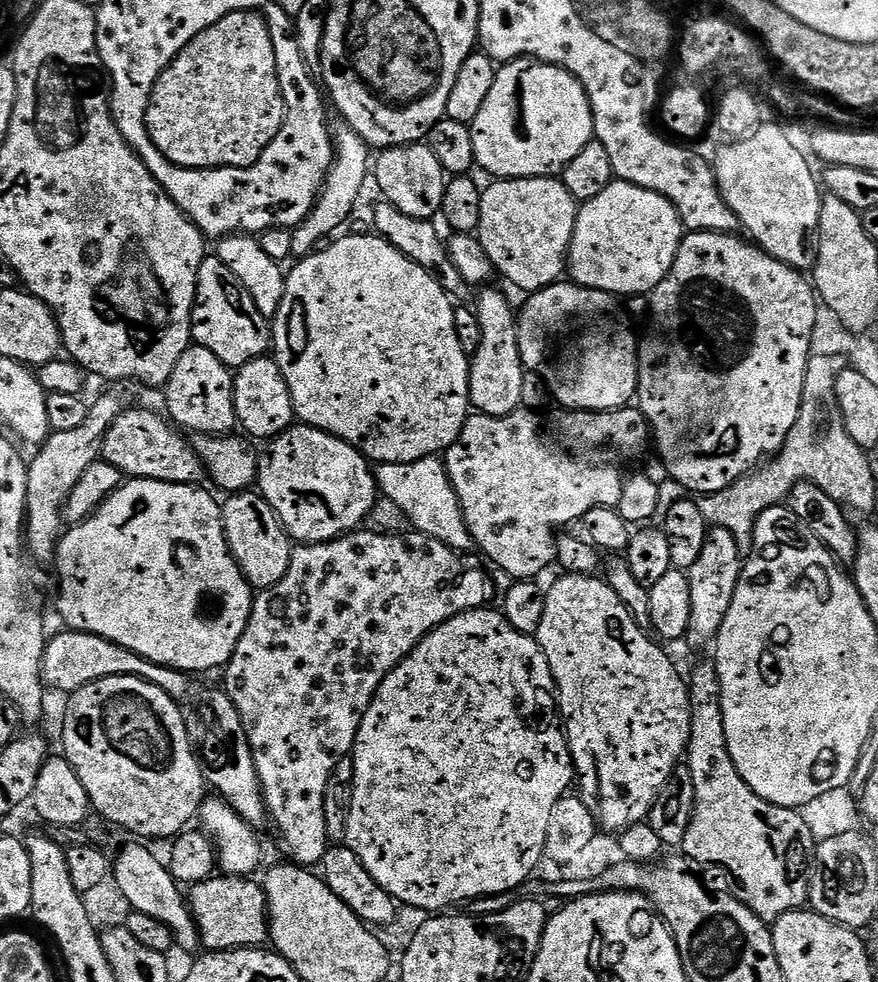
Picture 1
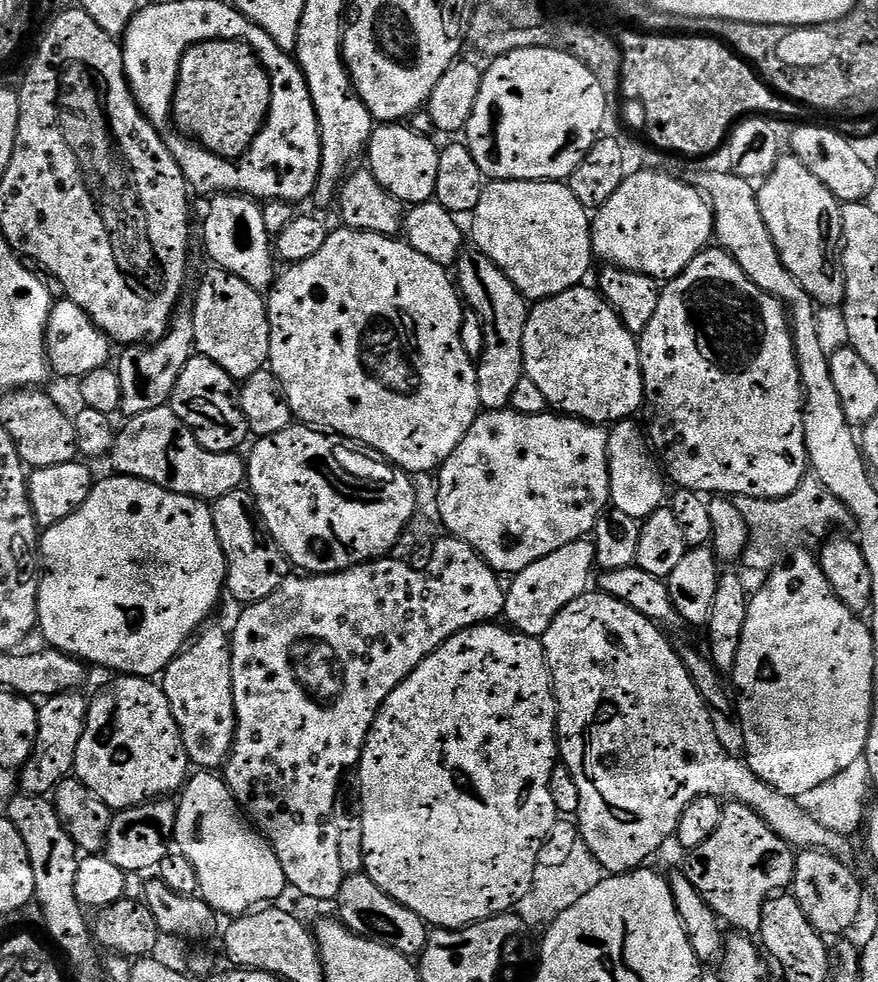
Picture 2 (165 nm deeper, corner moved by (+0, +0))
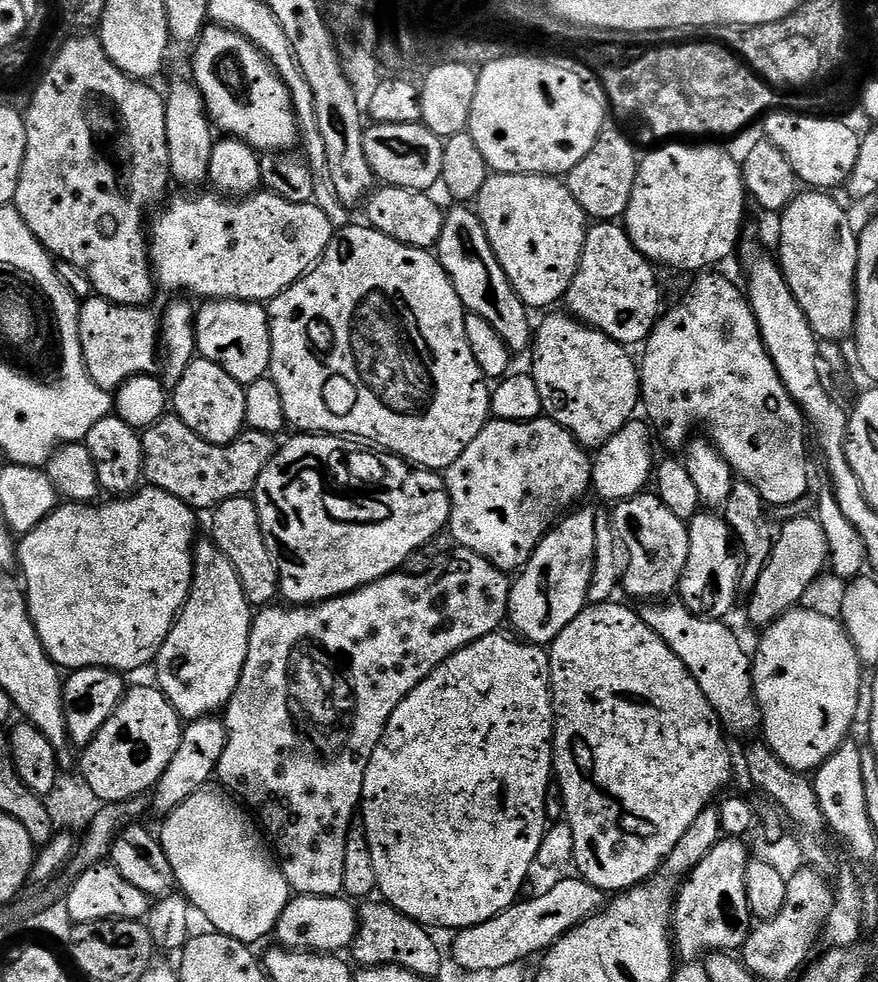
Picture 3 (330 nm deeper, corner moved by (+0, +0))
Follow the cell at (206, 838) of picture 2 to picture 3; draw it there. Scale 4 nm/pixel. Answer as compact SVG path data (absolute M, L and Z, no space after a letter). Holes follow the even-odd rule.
M208 791L195 792L182 802L182 806L175 808L163 821L164 829L158 832L158 839L166 850L166 858L170 858L170 866L174 866L179 891L188 897L189 905L198 912L200 908L215 931L252 946L255 940L263 936L271 937L275 933L278 918L288 905L290 889L284 871L273 849L266 843L257 821L231 795L223 791Z

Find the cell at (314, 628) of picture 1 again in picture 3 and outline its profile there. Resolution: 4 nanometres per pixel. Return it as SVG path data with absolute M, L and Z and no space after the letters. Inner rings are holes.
M460 550L457 553L457 556L449 562L448 569L445 572L438 573L437 576L404 576L405 574L383 576L380 580L368 584L365 588L359 588L357 592L351 592L333 600L323 600L321 604L283 606L284 608L264 606L253 615L246 666L242 670L242 678L238 682L238 686L234 690L234 694L222 716L224 725L228 728L228 741L226 742L226 750L222 750L222 758L216 767L216 776L218 780L225 784L223 787L233 797L243 801L258 817L259 823L262 825L263 831L278 857L278 863L284 871L289 889L293 893L301 896L340 896L343 893L342 862L346 862L348 829L357 819L358 809L364 799L366 766L370 766L370 758L382 738L388 719L392 717L396 707L443 660L450 658L458 650L478 642L478 638L493 635L499 629L496 627L503 620L505 623L506 617L509 615L509 577L499 568L495 568L488 560L484 560L481 556L475 556L473 552Z

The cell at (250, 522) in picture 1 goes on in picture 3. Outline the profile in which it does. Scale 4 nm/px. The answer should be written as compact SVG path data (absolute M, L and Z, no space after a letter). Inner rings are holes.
M251 495L230 498L222 502L211 513L211 537L220 549L234 562L238 570L238 578L242 582L242 590L249 604L253 606L268 606L277 599L280 590L280 570L277 557L270 547L270 541L264 535L255 499Z

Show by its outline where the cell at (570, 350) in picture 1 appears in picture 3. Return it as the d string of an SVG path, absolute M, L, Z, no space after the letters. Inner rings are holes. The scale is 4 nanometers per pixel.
M571 314L564 316L548 316L534 332L534 352L536 361L530 368L530 374L538 386L538 394L542 394L544 412L560 425L585 449L598 450L618 430L622 430L637 415L636 407L642 404L640 395L640 370L637 361L625 345L614 338L582 323Z

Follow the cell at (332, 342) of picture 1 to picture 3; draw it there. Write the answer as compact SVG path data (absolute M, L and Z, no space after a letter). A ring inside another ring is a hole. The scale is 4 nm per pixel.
M356 224L353 228L344 228L341 232L339 229L333 235L330 246L324 251L320 263L307 276L291 284L282 294L267 301L272 335L270 379L282 394L288 424L296 427L301 433L331 434L345 438L361 436L364 439L361 441L371 442L413 466L429 470L447 470L460 457L462 450L466 450L466 446L470 446L470 442L478 438L478 434L488 425L492 416L492 388L474 358L474 350L470 350L470 338L466 338L465 306L460 300L458 290L452 285L447 270L440 265L439 259L429 249L411 248L392 236L382 234L377 228L361 224Z

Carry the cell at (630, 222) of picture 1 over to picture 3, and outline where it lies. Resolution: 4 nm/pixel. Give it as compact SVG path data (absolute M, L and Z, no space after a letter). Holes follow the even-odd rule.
M668 142L665 148L660 148L657 152L646 155L640 161L638 178L634 182L634 194L630 194L630 206L624 211L622 223L628 232L630 242L634 242L636 249L643 254L646 259L652 261L653 265L661 266L665 264L668 268L677 268L680 272L703 273L705 270L712 270L715 264L720 264L735 248L741 243L744 232L744 211L750 208L750 197L744 186L744 173L741 165L724 148L715 148L712 142Z

